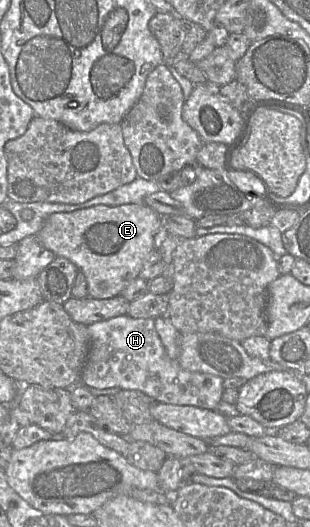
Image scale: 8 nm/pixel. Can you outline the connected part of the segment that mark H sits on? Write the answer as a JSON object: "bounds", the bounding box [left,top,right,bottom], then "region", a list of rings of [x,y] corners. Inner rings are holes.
{"bounds":[80,314,224,410],"region":[[[127,314],[88,326],[90,348],[80,382],[88,388],[139,390],[158,403],[195,406],[216,410],[222,401],[224,379],[183,369],[168,357],[152,318],[133,318]]]}

